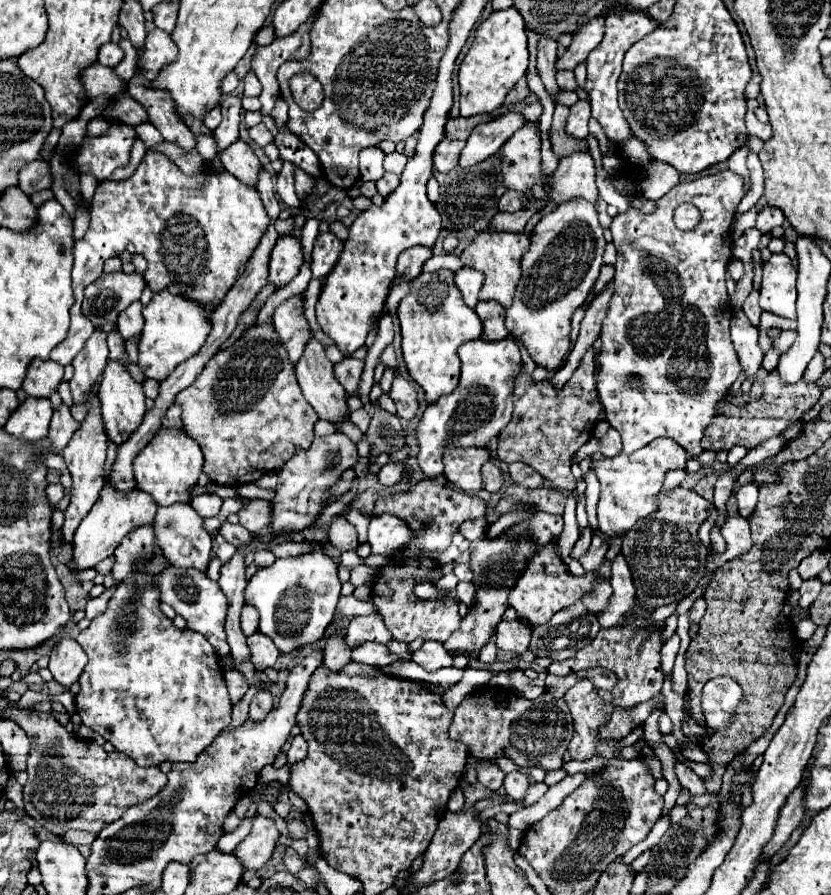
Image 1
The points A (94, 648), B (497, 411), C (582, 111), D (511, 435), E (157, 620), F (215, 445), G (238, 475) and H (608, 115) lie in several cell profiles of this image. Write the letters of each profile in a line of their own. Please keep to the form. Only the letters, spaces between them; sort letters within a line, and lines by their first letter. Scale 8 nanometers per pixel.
A E
B
C
D
F G
H

